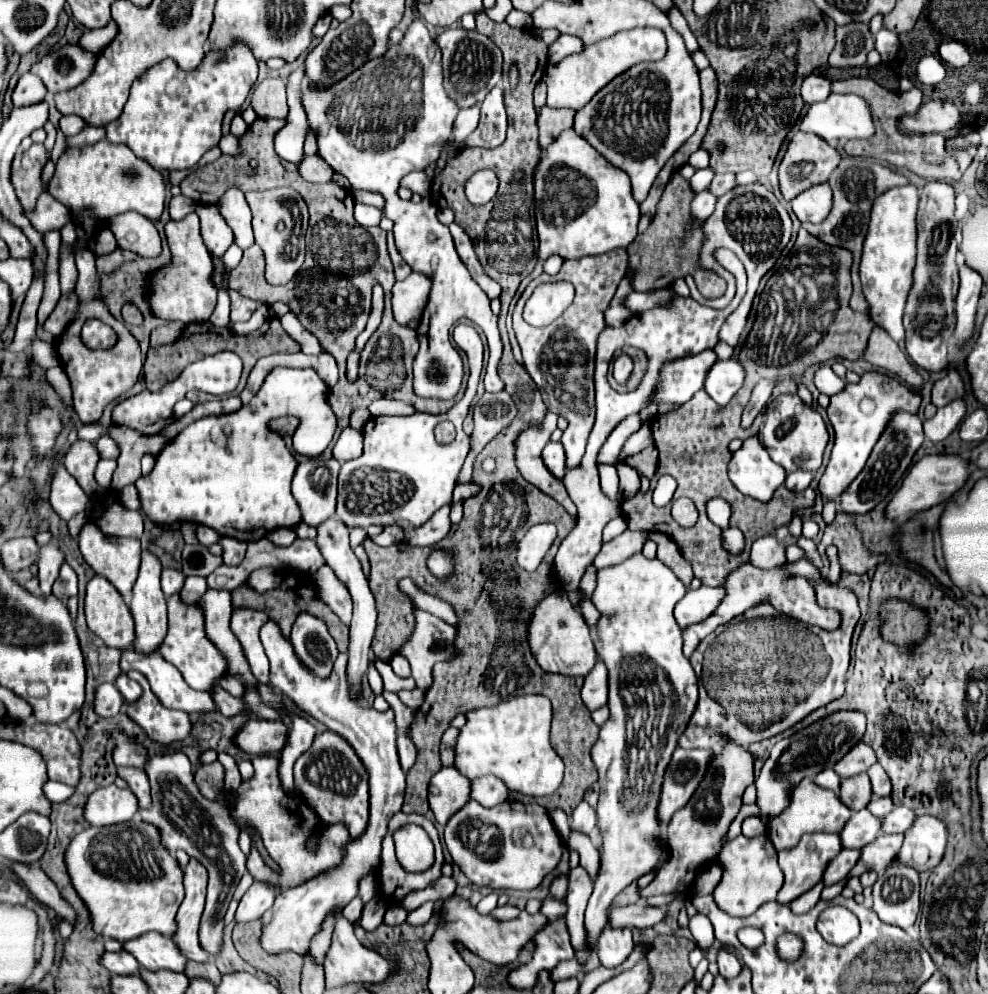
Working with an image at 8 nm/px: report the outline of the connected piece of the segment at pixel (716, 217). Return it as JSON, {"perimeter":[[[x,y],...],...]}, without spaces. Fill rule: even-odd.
{"perimeter":[[[760,182],[756,184],[746,184],[746,186],[736,186],[734,190],[726,192],[724,196],[718,198],[718,204],[716,204],[716,210],[714,214],[706,220],[706,226],[704,226],[704,232],[706,232],[706,244],[702,246],[702,266],[704,268],[710,268],[714,272],[718,272],[726,282],[728,282],[728,290],[724,292],[724,296],[720,300],[708,300],[704,298],[692,276],[686,276],[686,284],[692,292],[692,298],[698,300],[700,304],[708,304],[708,306],[716,306],[716,308],[722,308],[728,304],[728,298],[730,298],[730,274],[716,262],[714,258],[714,252],[718,248],[728,248],[732,250],[734,254],[738,254],[740,262],[744,262],[744,268],[748,272],[748,292],[744,296],[744,300],[740,302],[738,310],[734,314],[728,316],[726,324],[722,326],[722,332],[720,332],[720,340],[730,344],[730,346],[738,346],[744,336],[746,336],[746,322],[748,322],[748,316],[750,316],[750,308],[752,308],[752,302],[754,302],[754,296],[758,292],[758,284],[762,280],[762,276],[774,268],[782,248],[788,244],[788,240],[792,238],[792,218],[788,214],[788,210],[780,204],[780,200],[776,200],[776,196]]]}

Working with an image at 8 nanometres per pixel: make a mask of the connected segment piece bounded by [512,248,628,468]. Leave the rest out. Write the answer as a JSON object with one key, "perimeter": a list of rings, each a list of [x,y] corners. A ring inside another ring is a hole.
{"perimeter":[[[616,248],[598,256],[584,256],[578,260],[564,260],[556,278],[566,278],[576,286],[574,302],[556,318],[550,326],[534,328],[524,322],[522,308],[514,310],[514,332],[522,348],[524,366],[530,378],[538,384],[542,400],[564,400],[556,414],[568,420],[562,444],[566,450],[568,468],[580,464],[586,448],[588,434],[594,424],[594,360],[596,360],[596,340],[606,328],[604,310],[608,308],[618,282],[628,270],[628,252]]]}

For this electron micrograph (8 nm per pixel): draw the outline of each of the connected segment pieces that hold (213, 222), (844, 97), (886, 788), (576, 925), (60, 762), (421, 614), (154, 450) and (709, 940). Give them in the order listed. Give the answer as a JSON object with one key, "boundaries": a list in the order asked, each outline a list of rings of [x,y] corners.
{"boundaries":[[[[200,204],[196,208],[196,214],[200,216],[200,232],[206,240],[206,248],[212,256],[220,258],[228,246],[234,242],[234,234],[222,214],[218,212],[216,204]]],[[[830,94],[824,102],[810,104],[806,116],[800,122],[800,130],[810,132],[810,134],[818,134],[829,144],[838,140],[837,148],[842,150],[847,140],[874,136],[874,122],[872,122],[872,114],[870,114],[870,104],[862,96],[856,96],[856,94]]],[[[874,764],[874,768],[870,768],[868,776],[870,776],[870,780],[872,780],[872,788],[874,788],[874,794],[876,794],[876,796],[888,796],[888,794],[892,792],[890,778],[888,778],[886,770],[884,770],[880,764]]],[[[576,866],[570,870],[568,874],[568,890],[566,890],[566,904],[568,904],[568,912],[566,912],[566,926],[570,932],[570,940],[572,940],[572,948],[578,952],[580,948],[588,946],[588,934],[584,930],[584,910],[588,904],[588,898],[592,894],[592,878],[590,874],[582,868]]],[[[42,724],[42,756],[48,764],[50,780],[76,786],[82,778],[80,754],[82,746],[72,730]]],[[[418,610],[418,628],[414,628],[414,636],[410,636],[402,654],[408,658],[416,686],[422,692],[432,686],[432,666],[454,658],[454,640],[454,626],[444,624],[444,620],[426,614],[424,610]]],[[[112,426],[110,436],[120,446],[118,468],[112,478],[112,488],[116,492],[128,484],[134,484],[140,478],[140,460],[144,454],[158,456],[170,442],[170,438],[164,434],[146,436],[146,434],[140,434],[122,426]]],[[[698,914],[690,918],[690,932],[702,952],[706,952],[714,944],[714,930],[712,930],[710,920],[706,920],[706,916]]]]}

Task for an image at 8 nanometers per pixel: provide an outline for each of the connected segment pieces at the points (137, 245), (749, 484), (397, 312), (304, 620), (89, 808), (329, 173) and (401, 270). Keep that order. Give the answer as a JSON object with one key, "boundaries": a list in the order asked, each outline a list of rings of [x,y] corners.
{"boundaries":[[[[126,212],[110,224],[120,248],[130,250],[144,258],[156,258],[162,254],[162,242],[152,220],[136,212]]],[[[752,436],[743,442],[740,450],[732,454],[728,476],[742,494],[766,502],[784,482],[786,472],[780,464],[770,460],[758,437]]],[[[412,272],[404,282],[396,282],[392,290],[392,310],[398,324],[408,326],[408,322],[422,314],[428,294],[430,294],[430,276]]],[[[300,612],[290,636],[300,660],[318,676],[328,676],[336,660],[336,642],[326,622],[310,612]]],[[[116,784],[90,794],[90,800],[86,802],[86,820],[90,820],[94,826],[120,824],[132,820],[136,812],[138,798],[130,788],[118,788]]],[[[310,156],[300,166],[300,174],[308,182],[330,182],[334,176],[334,170],[320,156]]],[[[388,232],[388,252],[390,252],[390,258],[392,258],[392,264],[394,264],[394,274],[396,274],[396,280],[404,280],[408,274],[412,272],[410,266],[402,260],[402,256],[398,254],[396,246],[394,246],[394,238],[392,238],[392,232]]]]}

